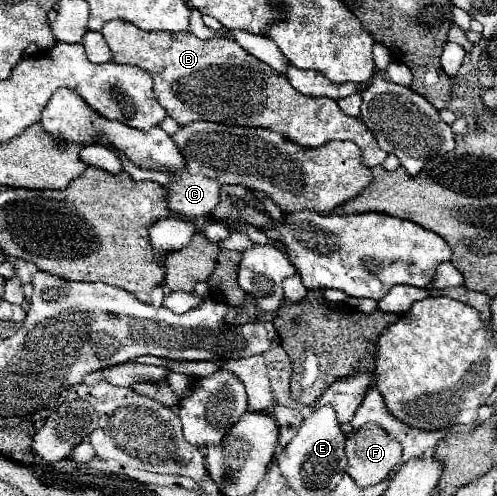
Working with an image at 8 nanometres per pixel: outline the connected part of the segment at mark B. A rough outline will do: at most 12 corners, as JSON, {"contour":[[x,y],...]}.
{"contour":[[101,30],[117,64],[153,76],[177,124],[269,128],[301,148],[353,140],[361,118],[293,90],[233,38]]}

